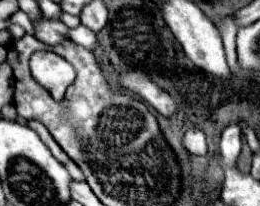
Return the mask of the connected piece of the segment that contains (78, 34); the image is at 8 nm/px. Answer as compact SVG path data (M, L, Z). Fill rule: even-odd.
M84 25L76 27L76 29L70 29L70 39L82 47L86 47L88 51L94 51L96 47L96 35L92 35Z

